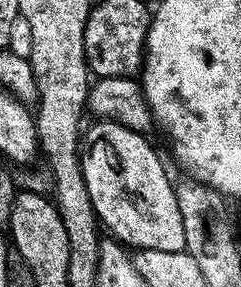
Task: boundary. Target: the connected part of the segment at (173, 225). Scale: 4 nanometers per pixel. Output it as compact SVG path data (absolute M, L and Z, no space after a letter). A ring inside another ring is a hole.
M96 121L92 128L82 135L80 164L84 174L84 184L90 193L90 201L96 210L96 218L121 244L132 249L166 249L166 253L178 253L186 245L186 229L182 227L182 213L178 207L178 197L173 180L168 180L168 171L160 160L158 152L152 148L147 134L130 129L115 121Z

